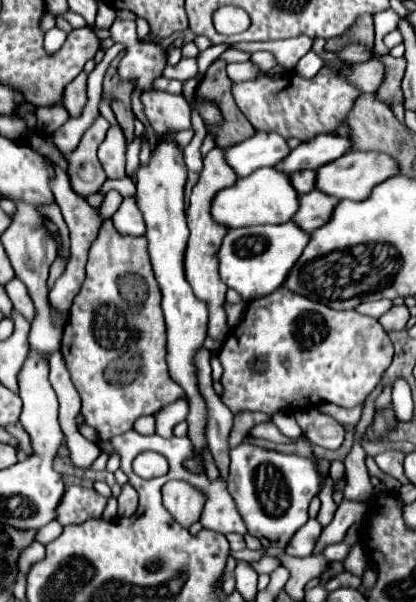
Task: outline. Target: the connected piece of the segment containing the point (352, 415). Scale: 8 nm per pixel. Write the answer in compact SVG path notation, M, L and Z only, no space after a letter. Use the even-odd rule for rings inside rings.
M325 403L325 405L319 407L319 411L335 417L339 423L351 423L351 425L355 425L355 423L361 419L363 406L364 405L353 407L353 409L343 409L343 407L339 407L339 405Z

